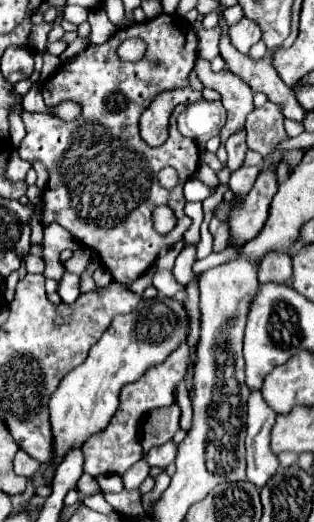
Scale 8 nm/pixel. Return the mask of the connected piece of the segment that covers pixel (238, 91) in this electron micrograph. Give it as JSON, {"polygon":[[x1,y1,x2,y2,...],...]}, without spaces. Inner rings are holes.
{"polygon":[[197,58,194,72,198,74,198,78,202,80,202,84,206,88,212,88,212,90,220,92,222,104,224,104,224,108,228,112,226,126,220,130,221,146,216,152,220,162,226,164,227,151,224,145,230,134,234,134,236,130,244,128,246,116,254,110,254,104,252,104,254,92,250,90,250,86,244,80,240,80,230,70,212,72,210,70,210,62,204,58]]}

